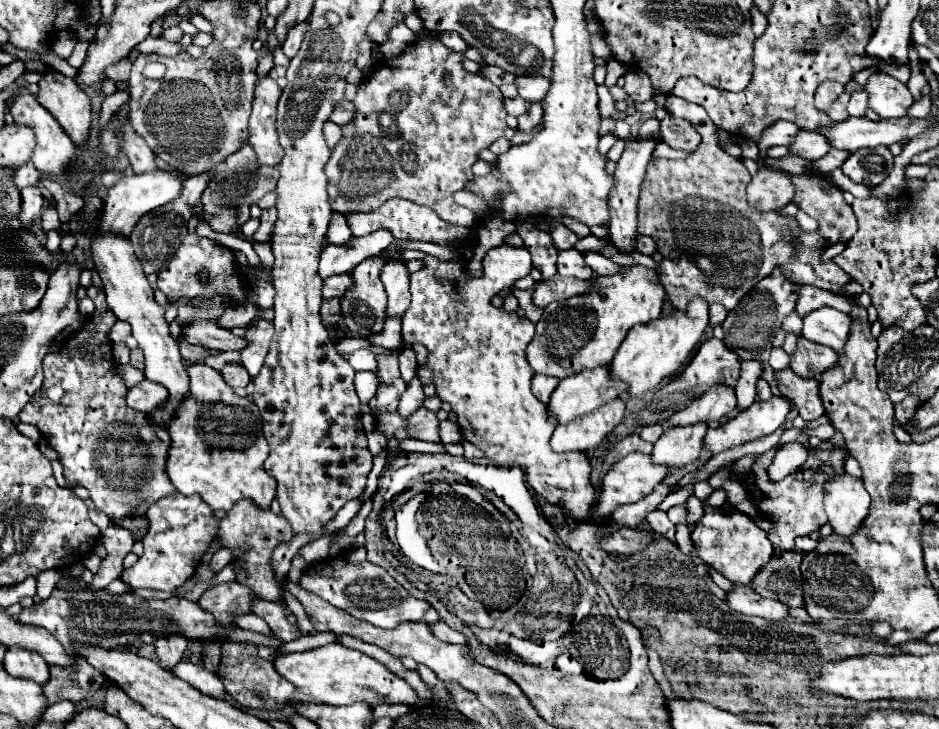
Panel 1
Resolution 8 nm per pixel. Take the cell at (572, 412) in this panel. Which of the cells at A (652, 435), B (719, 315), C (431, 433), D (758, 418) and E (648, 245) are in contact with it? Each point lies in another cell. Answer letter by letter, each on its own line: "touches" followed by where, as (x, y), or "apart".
A: apart
B: apart
C: apart
D: apart
E: apart

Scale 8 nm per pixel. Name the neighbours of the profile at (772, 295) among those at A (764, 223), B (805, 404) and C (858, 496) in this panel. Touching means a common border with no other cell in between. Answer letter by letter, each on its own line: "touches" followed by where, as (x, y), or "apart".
A: touches (762, 279)
B: touches (778, 385)
C: apart

